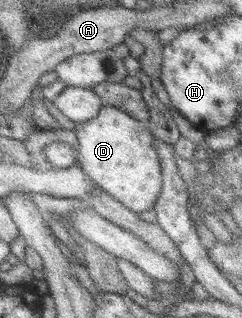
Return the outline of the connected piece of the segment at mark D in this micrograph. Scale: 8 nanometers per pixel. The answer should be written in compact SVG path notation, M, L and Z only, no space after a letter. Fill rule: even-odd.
M103 106L93 119L77 123L72 131L77 136L75 164L91 182L94 182L98 188L106 192L113 200L120 202L127 210L134 212L135 215L152 208L160 191L161 165L159 165L159 156L153 149L154 138L145 123L133 120L129 114L117 108Z

